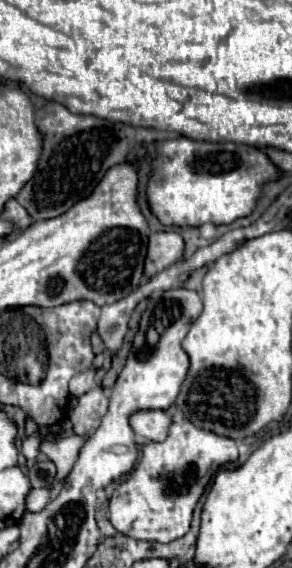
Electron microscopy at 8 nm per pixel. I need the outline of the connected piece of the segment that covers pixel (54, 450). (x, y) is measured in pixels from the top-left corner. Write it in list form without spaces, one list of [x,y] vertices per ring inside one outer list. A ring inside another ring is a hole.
[[[71,434],[71,436],[59,438],[57,442],[43,442],[39,446],[41,454],[45,454],[57,466],[57,480],[63,480],[69,474],[71,466],[77,460],[81,444],[83,444],[83,438],[77,434]]]

